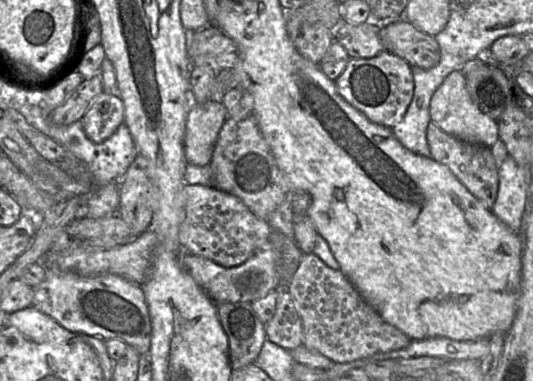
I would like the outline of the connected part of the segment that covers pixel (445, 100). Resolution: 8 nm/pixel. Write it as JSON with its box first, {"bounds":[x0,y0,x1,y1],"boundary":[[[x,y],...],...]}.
{"bounds":[430,70,498,147],"boundary":[[[462,70],[452,71],[434,92],[430,107],[431,121],[441,130],[460,140],[491,147],[498,139],[497,122],[482,113],[472,102]]]}

